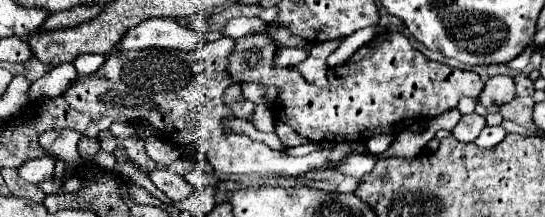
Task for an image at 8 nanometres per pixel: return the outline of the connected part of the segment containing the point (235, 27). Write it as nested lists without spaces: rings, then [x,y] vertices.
[[[232,18],[222,30],[220,34],[222,36],[234,36],[234,38],[240,38],[240,36],[246,36],[246,34],[256,34],[260,32],[262,28],[268,28],[266,22],[258,20],[258,18]]]

